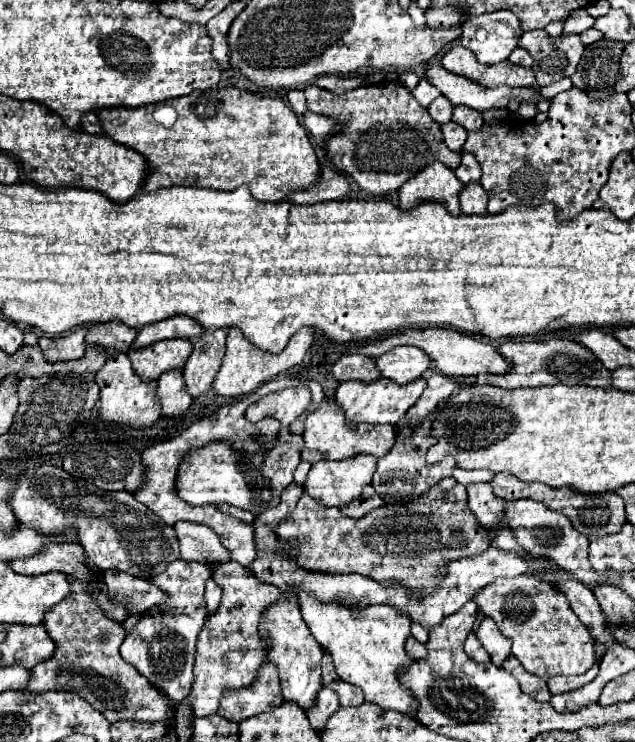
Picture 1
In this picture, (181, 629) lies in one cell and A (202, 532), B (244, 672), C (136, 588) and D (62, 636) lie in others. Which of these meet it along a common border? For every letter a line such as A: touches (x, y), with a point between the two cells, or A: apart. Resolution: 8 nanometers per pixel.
A: touches (197, 562)
B: touches (194, 657)
C: touches (164, 593)
D: touches (142, 674)

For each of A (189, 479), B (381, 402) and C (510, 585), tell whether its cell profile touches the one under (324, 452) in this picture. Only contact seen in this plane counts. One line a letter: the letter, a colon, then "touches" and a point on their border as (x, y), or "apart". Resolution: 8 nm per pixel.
A: touches (302, 448)
B: touches (358, 422)
C: apart

